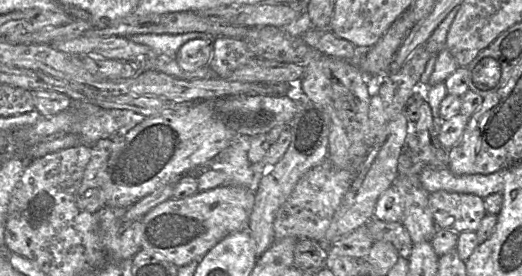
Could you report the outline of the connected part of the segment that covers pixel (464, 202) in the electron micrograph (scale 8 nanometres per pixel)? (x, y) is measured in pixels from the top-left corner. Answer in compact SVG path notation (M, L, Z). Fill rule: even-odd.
M440 190L430 193L428 201L435 226L456 233L476 232L487 214L483 199L474 194Z

